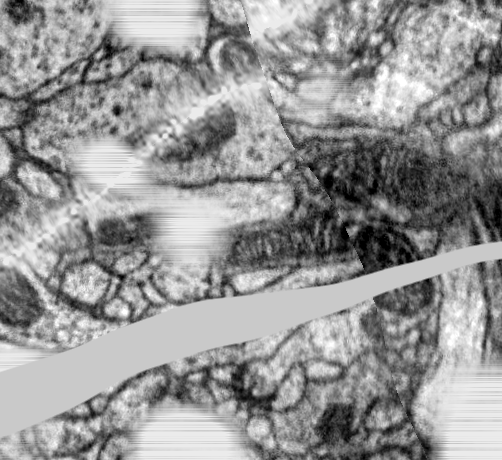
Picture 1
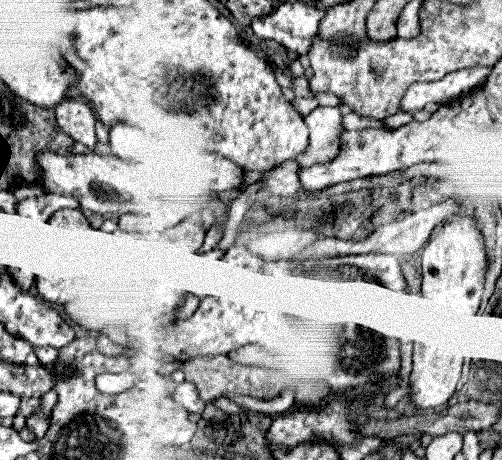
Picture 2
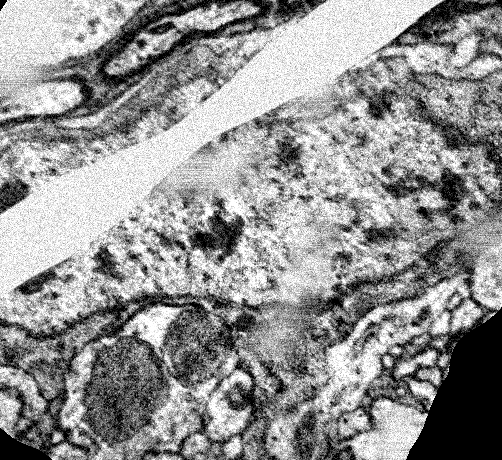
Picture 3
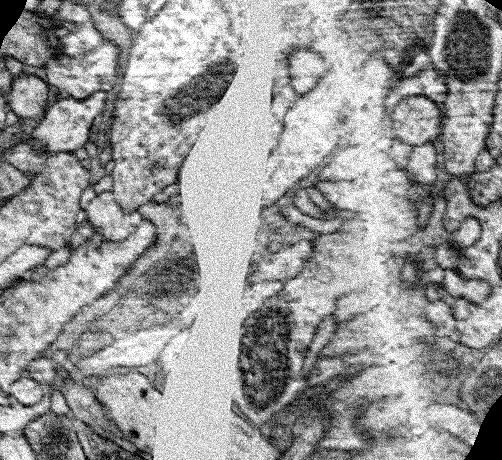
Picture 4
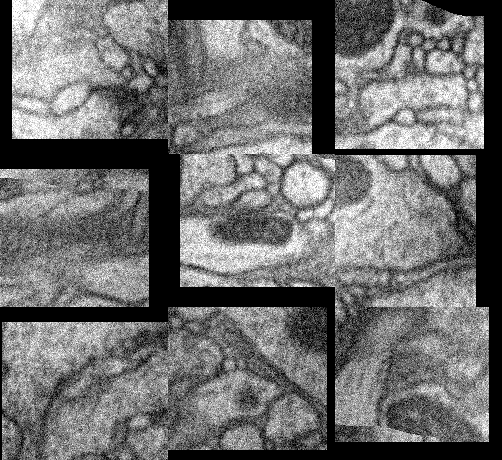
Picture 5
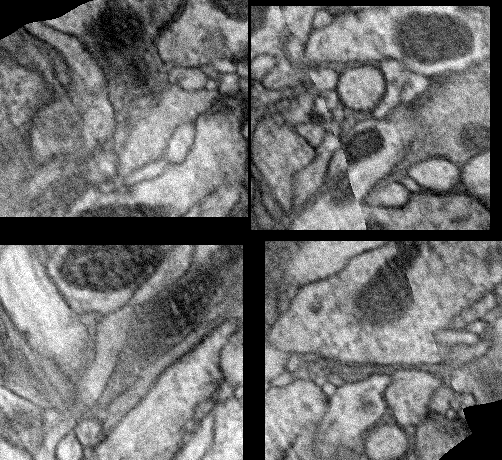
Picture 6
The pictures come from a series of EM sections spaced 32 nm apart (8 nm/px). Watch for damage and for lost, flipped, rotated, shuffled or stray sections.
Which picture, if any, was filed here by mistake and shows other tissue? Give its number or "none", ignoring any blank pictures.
3

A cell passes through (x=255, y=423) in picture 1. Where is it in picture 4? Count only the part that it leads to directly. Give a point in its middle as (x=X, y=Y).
(x=441, y=314)

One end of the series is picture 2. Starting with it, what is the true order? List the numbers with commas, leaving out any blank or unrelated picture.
2, 4, 6, 5, 1

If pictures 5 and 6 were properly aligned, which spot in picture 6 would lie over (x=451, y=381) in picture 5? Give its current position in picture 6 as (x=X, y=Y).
(x=94, y=183)

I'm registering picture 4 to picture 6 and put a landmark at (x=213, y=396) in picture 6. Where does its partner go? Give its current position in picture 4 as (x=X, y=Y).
(x=73, y=247)

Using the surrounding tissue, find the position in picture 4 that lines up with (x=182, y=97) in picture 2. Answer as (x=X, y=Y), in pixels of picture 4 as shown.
(x=207, y=94)

